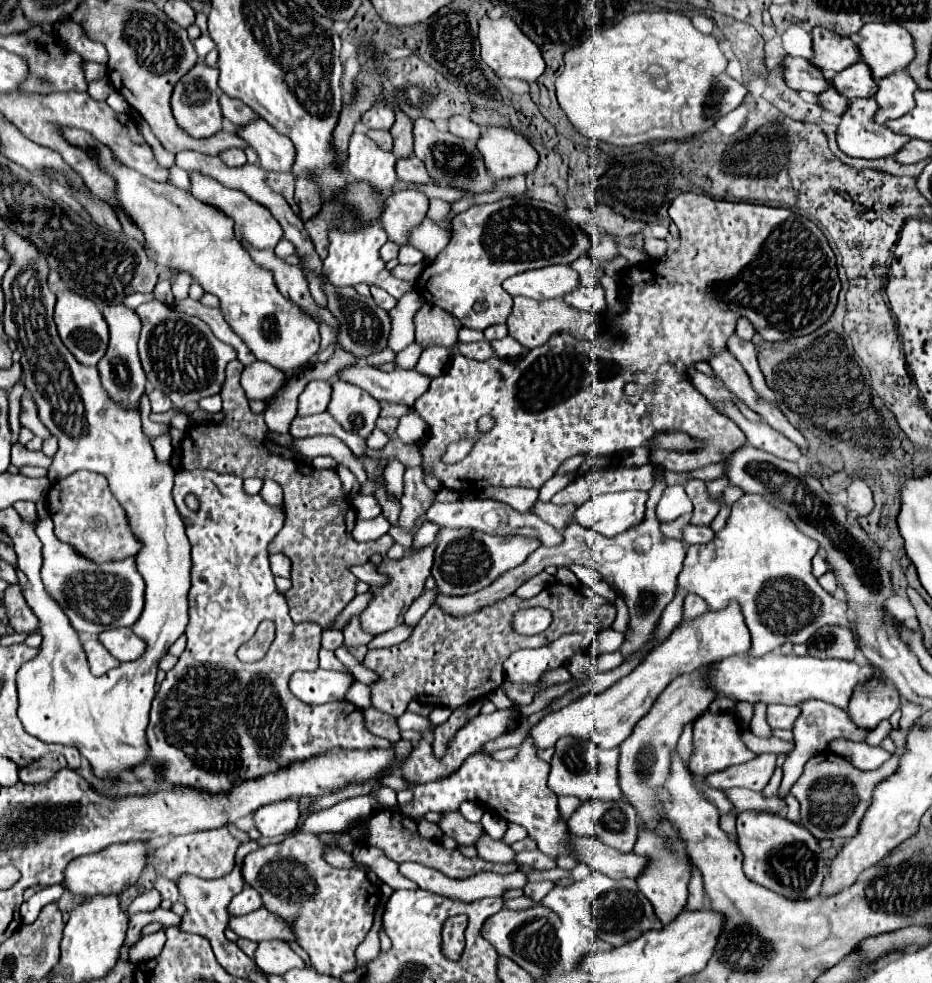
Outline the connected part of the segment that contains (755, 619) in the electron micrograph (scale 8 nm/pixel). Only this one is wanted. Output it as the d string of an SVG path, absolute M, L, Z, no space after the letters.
M742 495L732 505L732 515L726 527L716 533L716 539L706 545L690 545L684 559L684 569L678 577L678 585L688 593L700 595L710 609L722 609L732 599L736 599L742 607L746 625L752 635L752 647L748 655L766 655L780 647L782 643L804 643L806 633L814 633L824 625L850 625L848 623L848 605L844 601L828 595L820 583L812 577L812 557L818 551L818 543L798 531L792 519L774 509L760 495Z

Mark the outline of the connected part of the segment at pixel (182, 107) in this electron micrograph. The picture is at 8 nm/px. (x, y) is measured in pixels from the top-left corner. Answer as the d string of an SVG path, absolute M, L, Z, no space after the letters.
M200 59L174 87L172 111L180 129L194 139L208 139L222 129L222 111L218 105L218 69L204 65Z

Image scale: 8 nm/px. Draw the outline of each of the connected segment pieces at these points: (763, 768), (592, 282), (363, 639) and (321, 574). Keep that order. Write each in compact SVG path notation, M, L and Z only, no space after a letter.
M764 753L748 763L728 767L718 773L710 773L706 781L708 781L708 787L722 789L722 791L730 787L746 787L746 789L762 791L770 781L774 769L776 769L776 755Z
M582 255L580 259L576 259L572 265L570 265L578 277L580 277L580 285L584 287L598 287L600 285L600 277L604 275L590 259L590 255Z
M354 627L354 629L346 629L344 633L344 645L350 649L350 647L360 647L360 645L368 645L370 641L374 639L374 635L368 635L364 633L360 627Z
M234 359L232 363L228 363L226 367L226 383L220 391L222 401L224 401L224 421L222 423L214 423L214 421L204 421L204 423L196 423L192 425L184 439L182 439L182 469L192 471L192 469L211 469L218 473L228 473L238 475L238 477L258 477L258 479L272 479L276 481L282 491L284 491L284 527L278 531L276 539L272 539L272 543L268 545L268 553L282 553L292 561L292 587L284 593L286 601L289 605L289 614L295 624L303 621L316 621L323 630L331 629L336 615L356 597L354 585L356 585L356 577L348 571L348 567L352 565L360 565L366 563L370 559L370 555L380 553L386 555L386 551L394 545L394 539L390 535L382 535L376 541L368 541L368 543L358 543L354 541L354 537L350 535L350 531L354 529L354 521L356 521L356 513L352 509L352 505L348 501L336 501L336 495L342 493L342 483L338 479L338 473L334 469L314 469L312 465L304 463L304 461L294 461L294 459L282 459L276 457L274 453L270 453L264 445L262 445L262 437L268 431L264 417L256 415L250 411L248 407L248 399L244 395L244 389L240 387L240 375L242 375L244 365Z

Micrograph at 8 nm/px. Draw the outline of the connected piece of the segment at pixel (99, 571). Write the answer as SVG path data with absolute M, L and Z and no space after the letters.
M36 519L36 535L44 543L44 565L42 565L42 581L52 597L60 603L64 613L68 615L72 627L78 633L100 635L108 629L118 627L132 627L144 605L144 581L136 571L134 557L114 563L90 563L88 559L80 557L72 547L58 541L52 531L52 519Z

